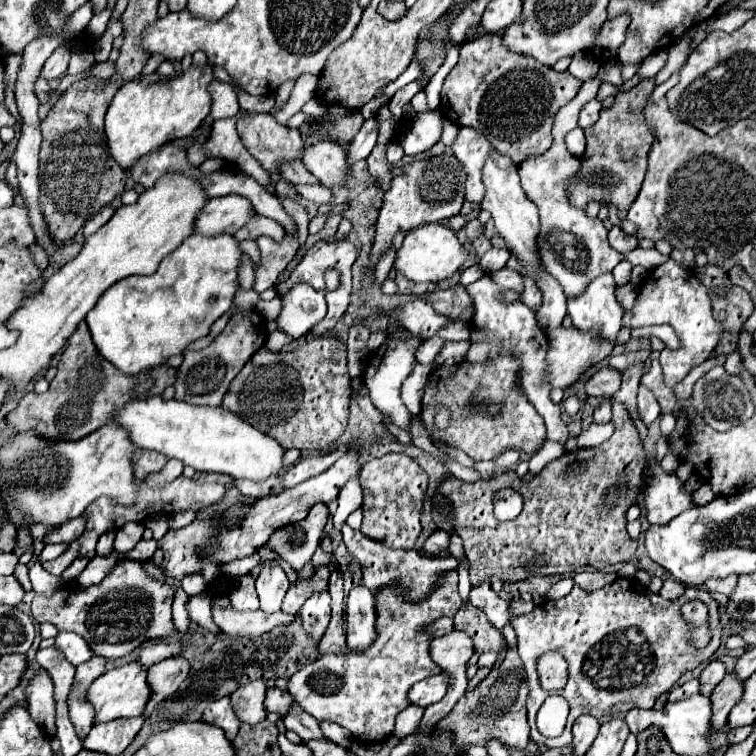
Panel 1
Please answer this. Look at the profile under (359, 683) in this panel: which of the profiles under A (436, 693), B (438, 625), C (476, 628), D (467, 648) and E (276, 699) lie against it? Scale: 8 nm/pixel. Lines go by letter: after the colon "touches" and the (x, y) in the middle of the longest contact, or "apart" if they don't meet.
A: touches (416, 683)
B: touches (433, 621)
C: touches (457, 610)
D: touches (430, 655)
E: touches (289, 695)

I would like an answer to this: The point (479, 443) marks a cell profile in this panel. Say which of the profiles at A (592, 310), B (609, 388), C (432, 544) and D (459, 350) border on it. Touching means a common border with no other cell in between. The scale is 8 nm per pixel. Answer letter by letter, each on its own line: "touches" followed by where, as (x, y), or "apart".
A: apart
B: apart
C: apart
D: touches (450, 365)

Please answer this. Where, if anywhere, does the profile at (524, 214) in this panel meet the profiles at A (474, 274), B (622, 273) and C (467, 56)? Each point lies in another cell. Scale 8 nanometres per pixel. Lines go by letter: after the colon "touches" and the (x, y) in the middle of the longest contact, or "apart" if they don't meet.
A: apart
B: apart
C: touches (505, 154)

